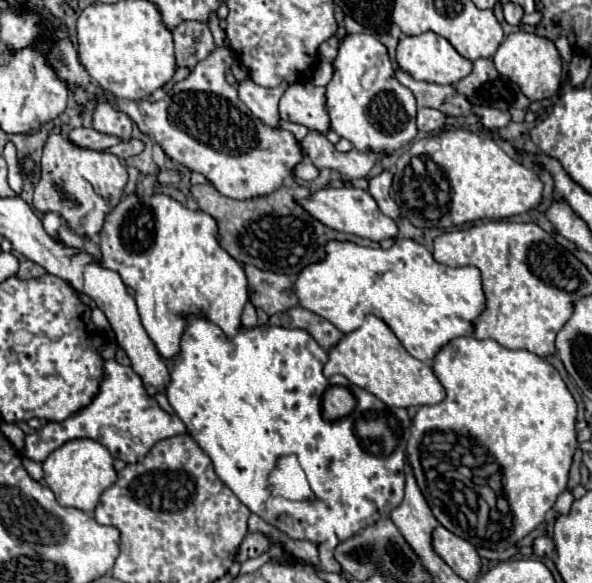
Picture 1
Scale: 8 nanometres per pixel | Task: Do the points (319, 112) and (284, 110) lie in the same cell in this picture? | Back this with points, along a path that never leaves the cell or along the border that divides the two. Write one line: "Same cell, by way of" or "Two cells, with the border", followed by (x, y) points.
Same cell, by way of (306, 108), (284, 109)

